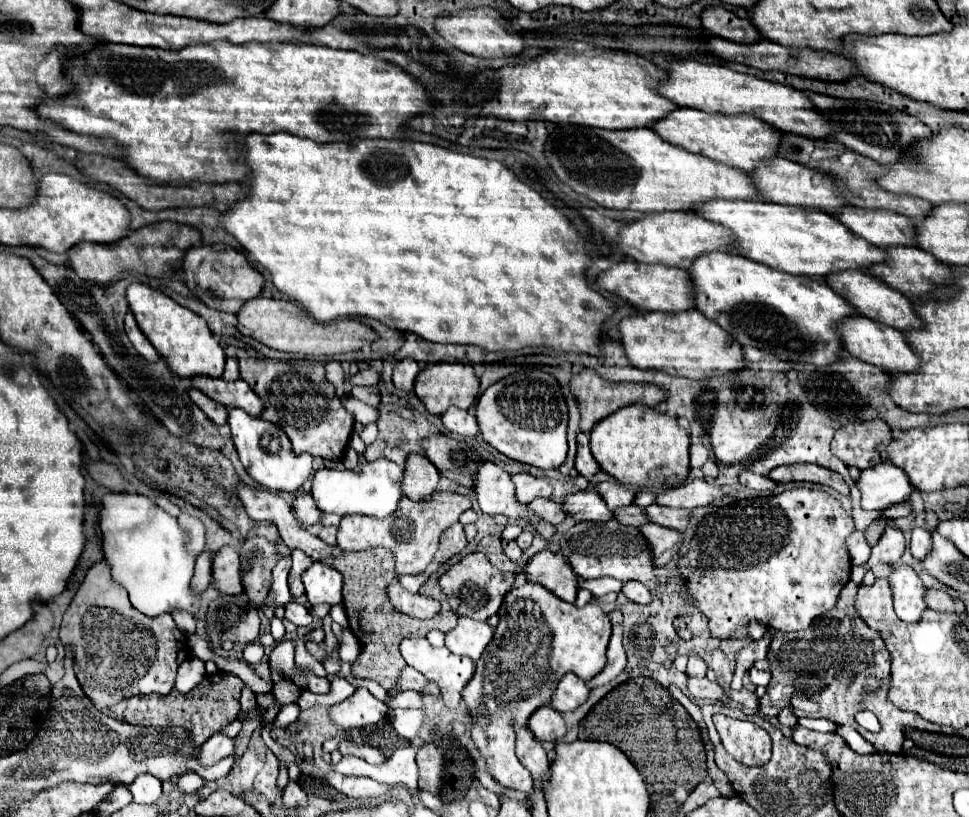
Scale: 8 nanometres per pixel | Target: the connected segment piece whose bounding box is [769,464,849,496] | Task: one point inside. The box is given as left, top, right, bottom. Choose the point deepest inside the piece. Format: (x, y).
(796, 472)

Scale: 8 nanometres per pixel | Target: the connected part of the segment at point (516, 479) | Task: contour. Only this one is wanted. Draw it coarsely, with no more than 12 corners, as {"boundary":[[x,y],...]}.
{"boundary":[[521,472],[513,476],[517,500],[551,498],[553,486]]}

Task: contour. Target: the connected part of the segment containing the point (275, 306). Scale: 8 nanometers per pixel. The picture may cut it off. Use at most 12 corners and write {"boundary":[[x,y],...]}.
{"boundary":[[251,298],[237,330],[307,356],[361,350],[359,320],[321,324],[293,302]]}

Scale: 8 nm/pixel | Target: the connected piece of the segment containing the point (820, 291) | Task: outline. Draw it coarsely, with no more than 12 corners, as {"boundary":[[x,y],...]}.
{"boundary":[[735,252],[687,272],[739,344],[831,364],[855,310],[825,282]]}

